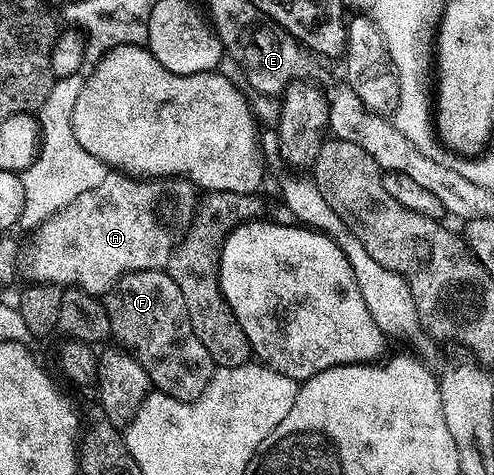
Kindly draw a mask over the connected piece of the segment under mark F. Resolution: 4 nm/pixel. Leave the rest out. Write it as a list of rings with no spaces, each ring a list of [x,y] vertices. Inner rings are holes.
[[[144,270],[125,274],[109,291],[104,304],[111,320],[110,335],[114,339],[117,337],[121,341],[118,343],[137,359],[137,363],[147,372],[150,383],[160,393],[180,402],[194,402],[205,391],[215,367],[207,348],[203,348],[199,336],[195,336],[195,328],[191,328],[191,316],[187,316],[187,303],[183,301],[183,292],[179,292],[179,284],[171,280],[168,272]]]

